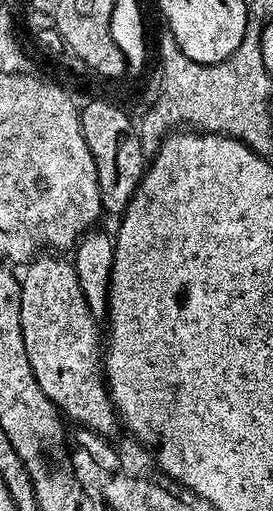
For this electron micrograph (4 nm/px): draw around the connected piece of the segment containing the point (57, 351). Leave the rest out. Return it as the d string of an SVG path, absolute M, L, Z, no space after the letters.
M41 253L31 260L23 268L20 279L20 316L22 317L22 341L26 341L26 357L30 357L30 369L34 369L34 381L46 393L46 397L57 409L59 409L69 420L73 419L74 424L86 430L94 430L105 437L112 437L118 428L118 416L116 406L112 403L112 397L108 394L108 385L104 378L104 368L102 366L102 331L98 328L98 320L90 313L90 305L86 305L86 297L82 297L82 285L78 285L78 273L72 268L71 262L60 253Z

